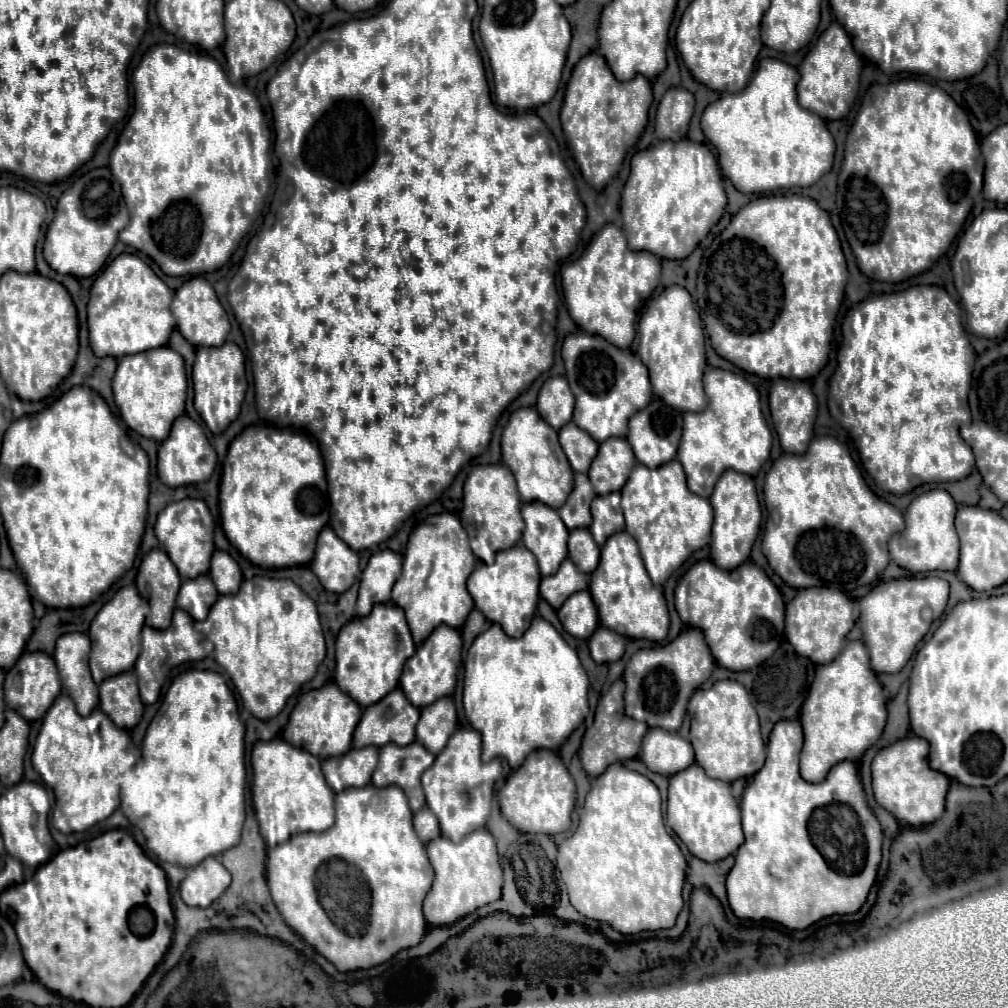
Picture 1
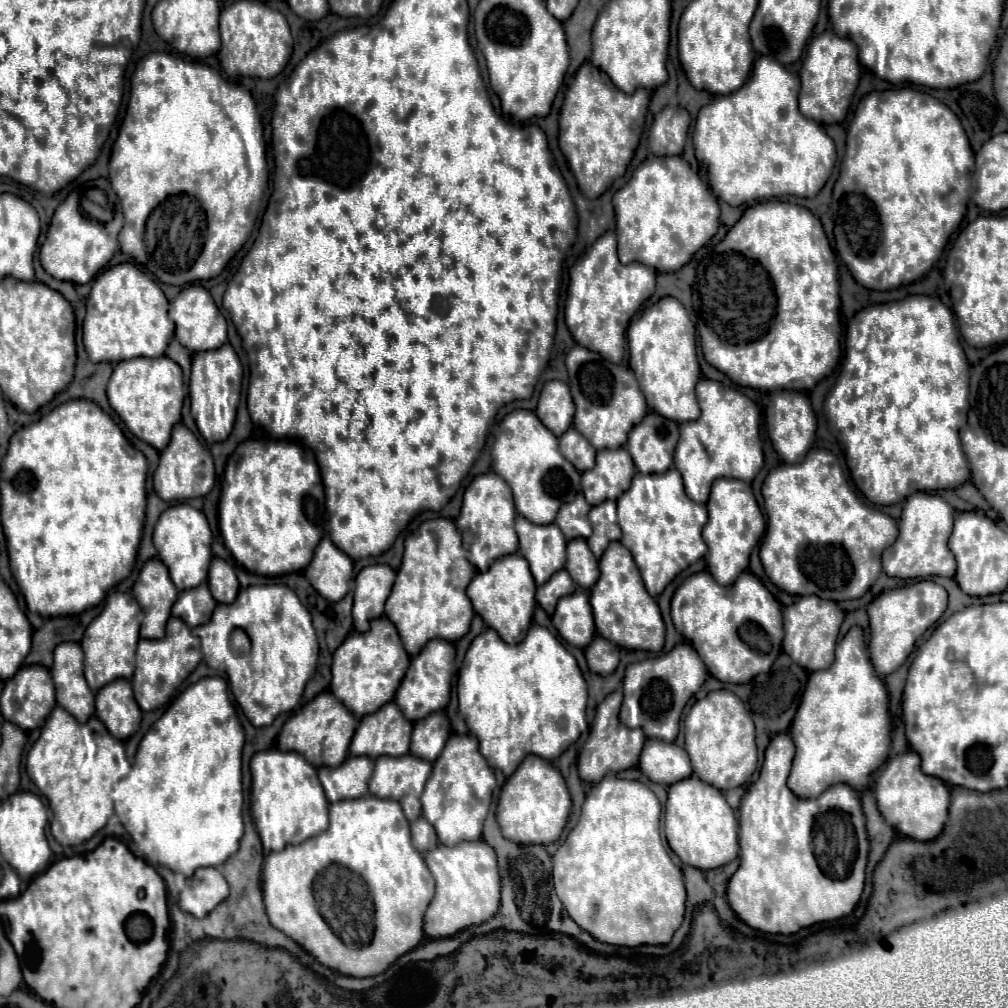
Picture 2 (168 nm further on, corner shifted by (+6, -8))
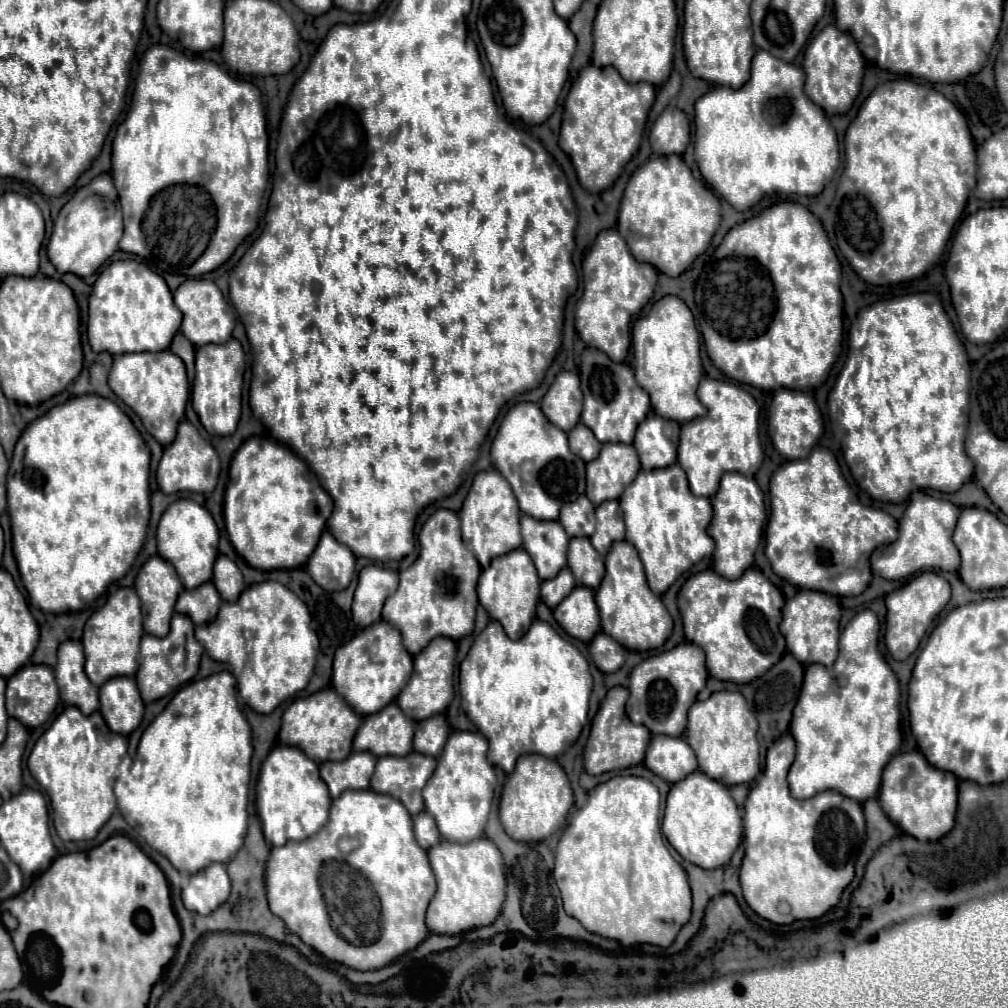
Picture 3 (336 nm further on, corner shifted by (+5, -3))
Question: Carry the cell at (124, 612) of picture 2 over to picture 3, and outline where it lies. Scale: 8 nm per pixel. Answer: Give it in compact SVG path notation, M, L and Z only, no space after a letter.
M121 587L109 595L107 603L95 611L85 623L83 647L85 647L85 673L93 685L103 685L107 679L117 675L135 675L139 641L143 635L141 603L133 587Z

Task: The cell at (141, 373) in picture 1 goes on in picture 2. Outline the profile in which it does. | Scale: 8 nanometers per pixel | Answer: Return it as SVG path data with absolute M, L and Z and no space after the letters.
M168 356L152 360L148 358L124 360L114 366L114 372L108 382L108 400L136 438L148 442L150 446L162 452L168 446L170 432L174 424L180 422L182 414L182 404L184 404L182 370Z

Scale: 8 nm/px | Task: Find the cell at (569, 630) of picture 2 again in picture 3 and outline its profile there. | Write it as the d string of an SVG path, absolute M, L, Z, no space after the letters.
M577 585L555 609L553 615L557 623L575 639L589 643L593 635L601 629L597 619L597 605L593 599L593 589Z

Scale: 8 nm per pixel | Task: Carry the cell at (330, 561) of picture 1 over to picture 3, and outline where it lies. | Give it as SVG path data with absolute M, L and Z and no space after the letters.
M325 531L307 563L307 571L325 591L343 591L353 579L355 557L349 547L337 543L337 539Z

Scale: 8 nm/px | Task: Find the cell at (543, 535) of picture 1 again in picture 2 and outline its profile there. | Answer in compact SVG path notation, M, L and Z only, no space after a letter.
M524 516L516 518L516 534L520 540L520 554L528 560L536 584L544 584L548 576L566 564L566 538L556 524L538 526Z

